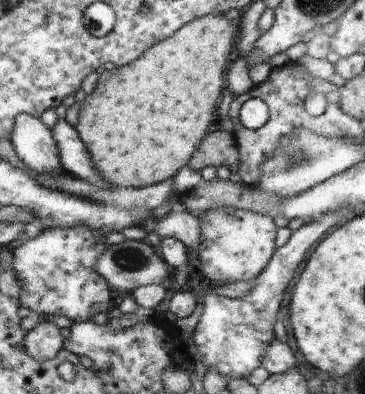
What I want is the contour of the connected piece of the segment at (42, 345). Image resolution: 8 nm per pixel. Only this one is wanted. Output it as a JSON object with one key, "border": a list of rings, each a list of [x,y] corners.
{"border":[[[51,322],[36,325],[26,332],[23,349],[37,361],[53,359],[63,348],[64,338],[60,329]]]}

